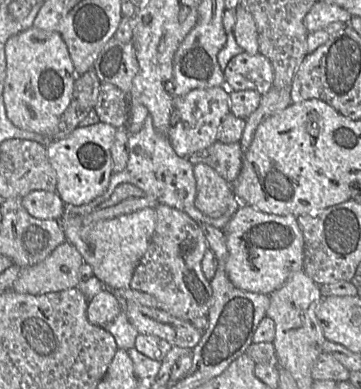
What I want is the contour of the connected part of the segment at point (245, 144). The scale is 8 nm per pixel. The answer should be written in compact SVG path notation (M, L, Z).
M286 86L285 88L272 87L266 94L262 95L257 109L246 118L246 125L239 141L243 156L253 139L258 125L268 117L293 104L290 88L291 86Z

